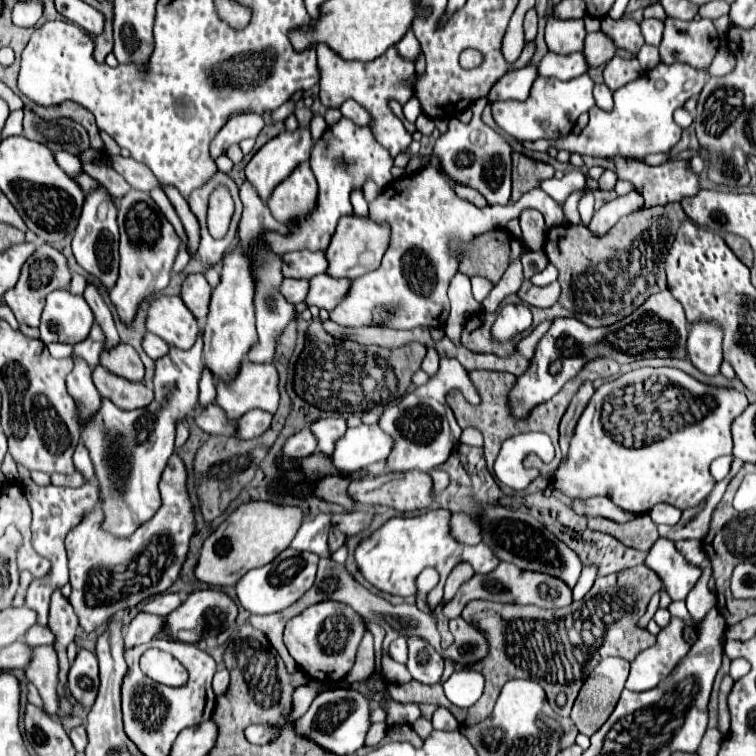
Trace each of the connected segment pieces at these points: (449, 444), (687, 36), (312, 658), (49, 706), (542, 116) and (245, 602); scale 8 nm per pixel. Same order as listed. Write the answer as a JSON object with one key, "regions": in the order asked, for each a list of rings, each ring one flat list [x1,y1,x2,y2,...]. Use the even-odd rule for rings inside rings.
{"regions":[[[440,358,438,372,422,386,414,388,412,392,404,394,402,398,392,400,380,420,378,426,386,430,394,438,394,450,390,452,390,458,386,460,386,466,394,472,408,472,408,470,422,470,430,472,432,468,444,464,448,456,452,454,456,446,456,438,448,420,448,406,446,406,446,394,452,388,464,388,472,386,468,372,456,358]],[[666,18,664,38,660,42,662,64,688,64,696,70,708,70,718,50,718,34,712,20,694,18,688,22]],[[326,600,326,602,318,602,302,610,298,616,294,616,286,624,284,644,290,656,296,660,298,668,310,680,332,684,332,682,340,682,342,678,346,678,346,674,352,670,364,632,366,632,366,626,358,612,354,612,346,604]],[[38,646,32,650,30,664,26,666,26,678,38,688,44,702,44,712,54,718,58,710,56,682,58,682,58,658,52,646]],[[582,74,568,82,562,82,556,78,536,78,528,100,524,100,524,102,518,102,518,100,492,102,492,118,508,136,512,136,516,140,562,138,572,132,578,116,588,112,594,106,592,86,594,86,594,82,588,74]],[[286,548,282,550,282,554,278,554,278,558,274,558,274,562,248,570,240,578,240,582,236,582,236,596,240,606,246,608,250,614,272,614,288,608,314,584,318,560,320,556,314,552,298,552,292,548]]]}

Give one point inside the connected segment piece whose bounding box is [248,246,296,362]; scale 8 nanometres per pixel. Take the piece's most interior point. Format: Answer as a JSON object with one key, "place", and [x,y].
{"place":[273,312]}

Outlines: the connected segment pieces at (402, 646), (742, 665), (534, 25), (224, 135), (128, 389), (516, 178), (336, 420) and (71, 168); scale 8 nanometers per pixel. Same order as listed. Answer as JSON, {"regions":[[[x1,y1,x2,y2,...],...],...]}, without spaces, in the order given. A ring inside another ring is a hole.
{"regions":[[[396,638,390,646,388,646,388,656,394,660,394,662,400,662,404,664,406,662,406,638]],[[744,658,732,660,732,664,730,664,730,676,732,676,734,680,740,680,740,678,746,676,748,672,750,672,750,662,748,662,748,660,744,660]],[[534,8,526,12,524,32,526,32,526,40,534,40,536,38,536,32,538,32,538,14,536,14]],[[238,114,226,122,226,126,216,134,216,138,210,144,212,158,218,158,226,152,228,146,238,144,244,138,256,138,258,132,264,128,264,116,262,114]],[[102,366,94,368,92,378,94,378,94,386,100,392,100,396,110,398,122,410,144,408,154,400,154,392,148,386,144,386,140,382,122,380,120,376,110,374]],[[514,152,512,154,512,193,513,201,530,191,538,188,538,182,554,177,555,170,550,164,530,160,522,153]],[[332,416,328,418,320,418,316,422,312,422,310,432,316,436,318,442,318,450,326,456,332,454,334,450,334,442,346,432,346,422,343,416]],[[54,152,54,158,58,162,58,166,68,172,68,174,76,174,76,172,82,172,82,168,78,166,80,162,72,156,72,154,66,154,66,152]]]}

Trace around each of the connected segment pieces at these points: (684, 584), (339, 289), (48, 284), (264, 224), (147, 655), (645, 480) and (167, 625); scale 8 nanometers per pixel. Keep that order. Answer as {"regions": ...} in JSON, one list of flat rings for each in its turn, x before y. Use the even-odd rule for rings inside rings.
{"regions":[[[658,538,652,544,644,564,662,578,664,588,672,600,686,600,688,592,700,578,700,568,688,564,674,548,674,542,668,538]],[[318,274,310,278,310,294,306,296,306,306,326,308,330,312,342,302,348,288,350,288,348,280,336,280,326,274]],[[42,244,42,246,26,260,26,264,22,266,18,284,4,294,4,300,6,300,6,304,10,306,10,310,14,312,16,320,18,320,20,324,38,326,38,324,40,324,40,314,42,314,46,296,48,296,52,290,56,290,56,288,66,288,66,276,70,276,66,258,64,258,56,248,52,248,50,244]],[[246,180,240,186,240,200,244,204,242,220,240,220,240,228,238,228,242,246,250,246,250,242,252,242,252,246,256,246,256,242,260,242,260,236,264,230,276,230,280,234,288,232,288,228,284,224,274,220,274,216,270,214,270,208,262,202,262,198,258,198,258,192]],[[146,650,140,658,140,668,146,672,152,680,168,686,182,686,188,680,188,672,180,666,180,662,160,650]],[[664,366,664,368,632,370,616,380,602,384,594,392,594,396,590,398,590,402,586,404,584,412,576,422,566,460,562,460,560,466,554,472,550,472,548,480,554,490,570,498,606,496,616,506,632,514,646,514,658,502,672,504,680,510,692,508,700,500,704,500,704,496,714,488,716,482,708,470,710,462,716,460,718,456,732,454,730,424,736,416,744,412,746,406,748,398,740,390,708,386,678,368]],[[208,588,208,590,196,590,192,592,182,606,178,606,178,610,172,610,166,618,164,618,164,632,178,642,186,642,186,644,198,644,206,638,214,638,220,632,224,632,226,628,234,626,238,608,236,604,220,590,216,588]]]}

